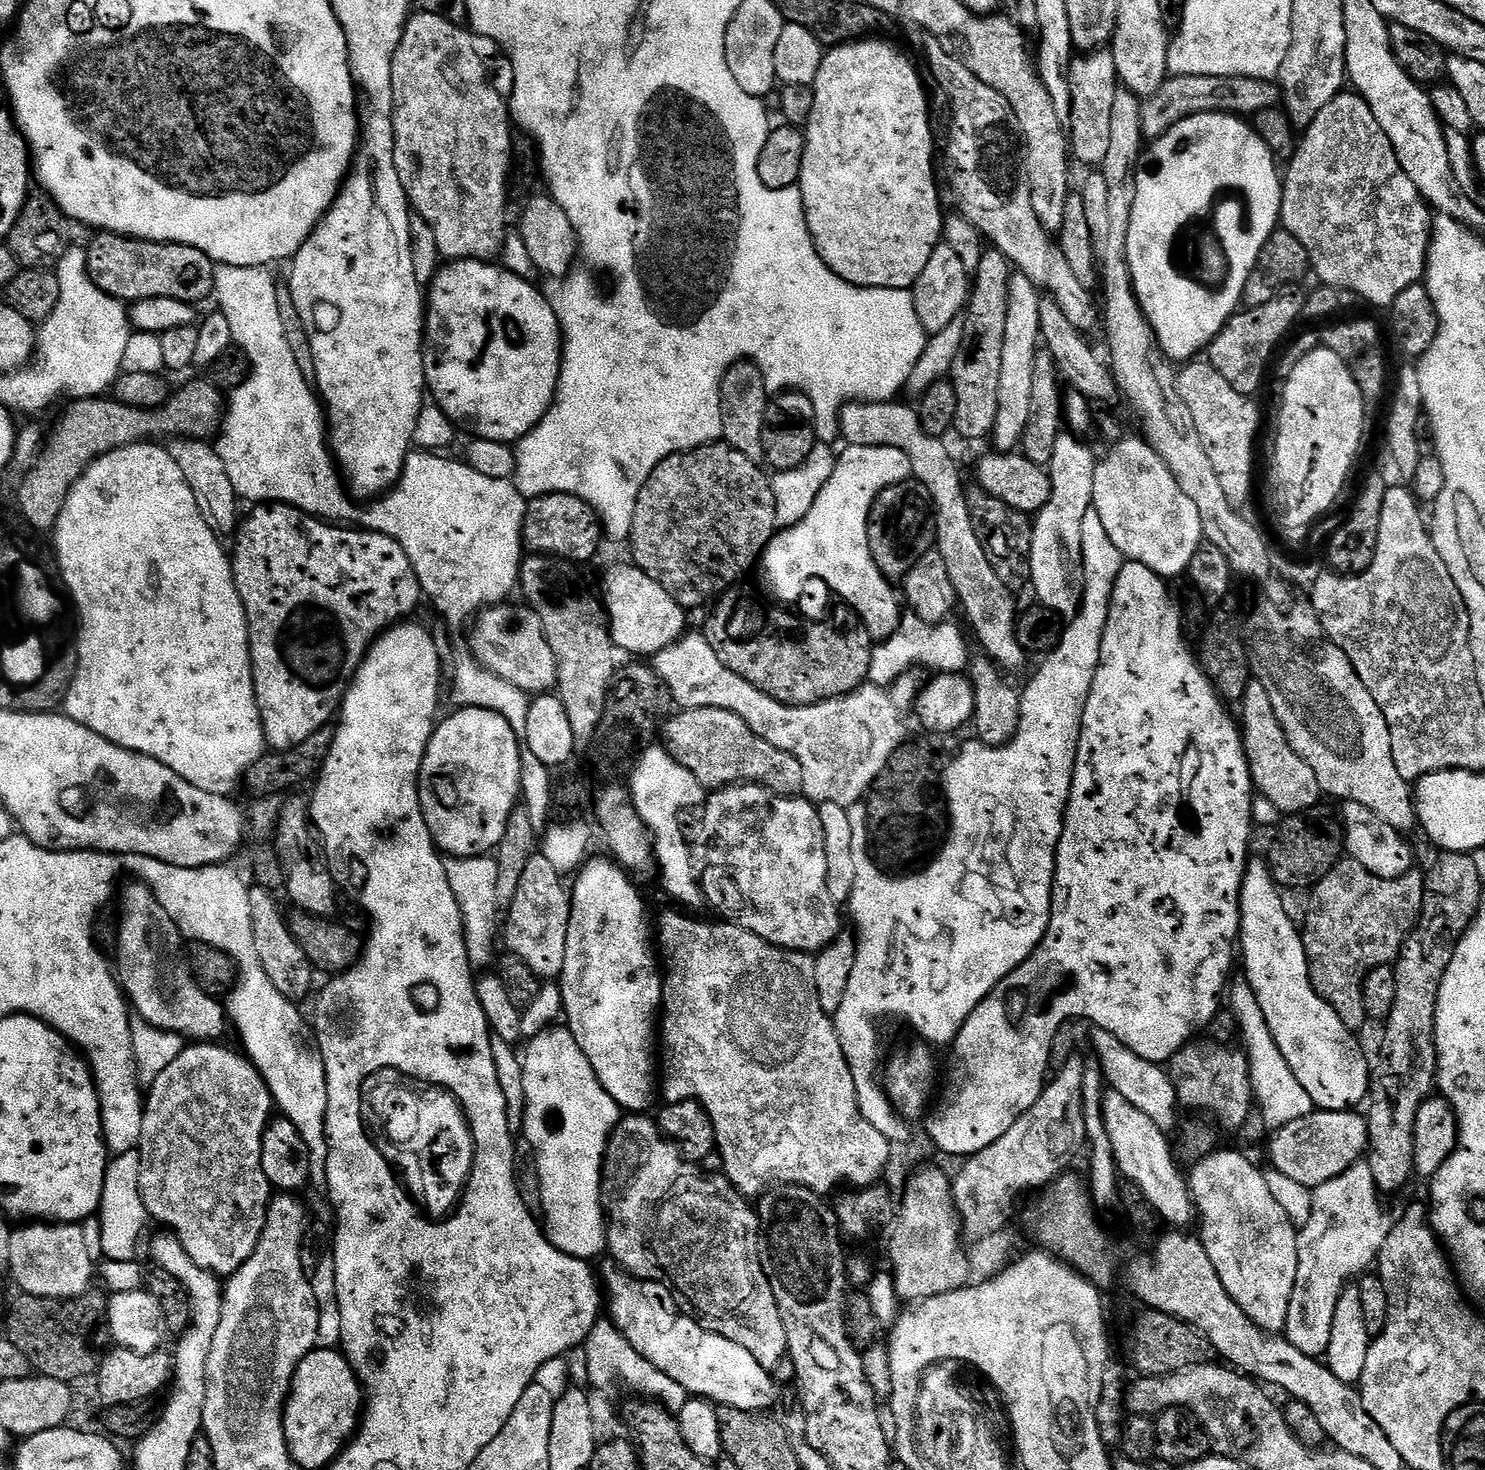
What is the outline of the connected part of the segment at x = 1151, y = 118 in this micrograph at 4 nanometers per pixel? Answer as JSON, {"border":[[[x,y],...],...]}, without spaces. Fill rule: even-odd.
{"border":[[[1171,75],[1162,87],[1143,103],[1142,134],[1147,141],[1154,141],[1164,136],[1178,122],[1200,113],[1230,112],[1254,116],[1264,109],[1277,107],[1281,98],[1280,87],[1272,80],[1245,76]]]}

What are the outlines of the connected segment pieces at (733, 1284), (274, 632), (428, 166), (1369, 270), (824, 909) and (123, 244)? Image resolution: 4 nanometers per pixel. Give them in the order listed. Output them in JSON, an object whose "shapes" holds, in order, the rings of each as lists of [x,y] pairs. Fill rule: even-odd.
{"shapes":[[[[628,1114],[621,1119],[608,1139],[608,1149],[604,1152],[604,1170],[602,1173],[602,1199],[606,1209],[606,1231],[608,1233],[607,1251],[611,1259],[620,1267],[625,1268],[631,1276],[637,1276],[639,1280],[647,1280],[649,1284],[661,1284],[670,1290],[677,1308],[693,1324],[703,1328],[705,1332],[722,1334],[722,1338],[730,1338],[730,1342],[738,1342],[742,1350],[750,1350],[754,1358],[758,1358],[758,1366],[762,1366],[767,1372],[775,1373],[780,1363],[786,1359],[788,1339],[786,1330],[782,1326],[782,1318],[778,1310],[778,1302],[774,1298],[774,1290],[764,1273],[764,1261],[762,1259],[762,1229],[760,1218],[755,1207],[752,1208],[746,1197],[740,1193],[723,1174],[707,1176],[699,1163],[686,1160],[676,1148],[676,1145],[668,1139],[660,1130],[659,1123],[651,1120],[648,1114]]],[[[264,502],[253,508],[256,509],[249,516],[243,517],[234,537],[236,556],[234,552],[232,573],[236,576],[236,589],[240,592],[248,615],[248,649],[252,655],[252,681],[256,691],[256,705],[260,711],[260,723],[264,725],[264,742],[272,752],[285,752],[306,742],[310,734],[333,723],[334,717],[343,705],[344,696],[348,693],[353,678],[356,677],[356,671],[360,669],[364,655],[383,632],[411,617],[408,615],[419,606],[420,600],[422,601],[422,589],[418,574],[406,550],[402,550],[402,546],[398,546],[398,542],[386,534],[357,530],[352,526],[333,526],[302,510],[292,508],[289,504]]],[[[416,12],[409,15],[404,26],[402,42],[398,42],[398,50],[392,59],[394,74],[394,166],[398,170],[398,178],[402,178],[402,186],[408,195],[411,211],[420,216],[434,230],[434,239],[438,242],[438,250],[445,261],[453,260],[486,260],[497,259],[496,255],[504,248],[504,231],[508,228],[508,178],[513,171],[512,166],[512,134],[514,121],[510,115],[510,104],[500,97],[500,92],[488,81],[488,68],[476,49],[477,41],[467,27],[446,22],[438,12]]],[[[1345,90],[1330,102],[1326,102],[1326,106],[1322,106],[1322,110],[1318,110],[1312,123],[1303,129],[1302,139],[1296,145],[1296,153],[1292,155],[1291,160],[1287,161],[1286,171],[1282,176],[1280,224],[1283,231],[1294,234],[1294,238],[1298,238],[1306,246],[1311,271],[1314,276],[1316,272],[1317,281],[1320,284],[1342,286],[1346,290],[1355,292],[1361,301],[1369,300],[1370,303],[1387,309],[1394,302],[1394,298],[1398,298],[1398,294],[1402,294],[1402,290],[1421,283],[1425,279],[1428,267],[1428,245],[1432,243],[1434,227],[1433,213],[1422,198],[1418,186],[1414,186],[1414,182],[1410,182],[1410,174],[1406,174],[1406,170],[1400,165],[1390,138],[1386,138],[1386,130],[1382,130],[1382,126],[1378,126],[1378,118],[1374,118],[1370,106],[1355,91]]],[[[731,784],[728,788],[717,788],[705,799],[702,805],[704,821],[700,824],[700,837],[694,840],[694,856],[698,861],[698,879],[700,887],[709,905],[713,904],[721,912],[723,919],[729,924],[736,924],[745,928],[747,932],[758,934],[766,942],[770,942],[779,948],[786,948],[790,952],[807,952],[819,954],[829,942],[842,931],[840,924],[841,909],[830,898],[830,889],[826,887],[826,846],[822,834],[822,822],[820,810],[807,798],[800,796],[779,796],[770,789],[763,788],[760,784]]],[[[97,231],[92,241],[86,244],[88,253],[88,270],[93,283],[100,287],[106,295],[113,296],[116,300],[123,302],[135,302],[137,300],[145,300],[146,298],[178,298],[178,302],[186,302],[187,304],[199,305],[199,300],[204,300],[213,295],[214,292],[214,274],[216,273],[216,264],[206,254],[202,254],[202,250],[198,250],[194,246],[186,246],[185,244],[162,244],[155,240],[137,240],[134,236],[119,236],[116,232]]]]}

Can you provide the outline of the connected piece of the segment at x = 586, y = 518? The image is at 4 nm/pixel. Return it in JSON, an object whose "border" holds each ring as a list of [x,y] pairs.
{"border":[[[546,494],[534,496],[527,501],[522,526],[523,547],[529,553],[542,556],[557,556],[570,560],[577,566],[584,566],[587,560],[596,556],[602,541],[600,516],[582,498],[574,494]]]}

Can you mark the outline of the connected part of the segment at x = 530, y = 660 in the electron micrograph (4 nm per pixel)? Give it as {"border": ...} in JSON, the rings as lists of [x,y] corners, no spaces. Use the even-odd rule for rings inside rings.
{"border":[[[512,602],[498,604],[479,613],[471,628],[471,655],[475,656],[477,662],[486,670],[529,694],[548,694],[555,689],[554,654],[550,650],[550,642],[546,642],[542,622],[531,608],[515,608]]]}

